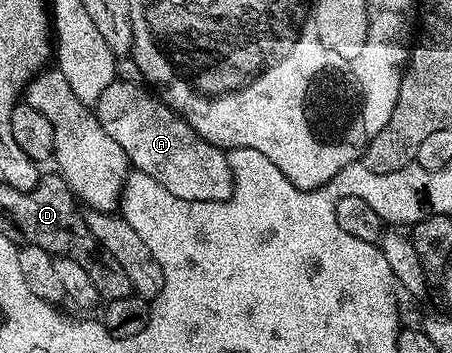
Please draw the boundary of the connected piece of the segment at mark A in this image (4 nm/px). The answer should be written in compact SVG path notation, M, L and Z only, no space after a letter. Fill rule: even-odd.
M123 79L112 81L94 106L100 128L126 151L131 168L162 183L162 187L178 200L224 201L232 198L233 175L227 152L201 139L159 96L140 85Z

